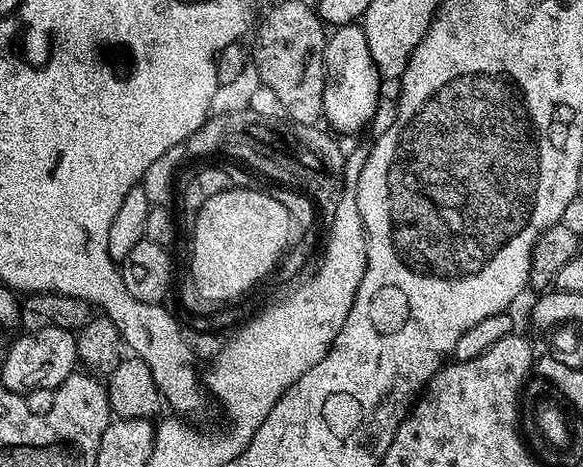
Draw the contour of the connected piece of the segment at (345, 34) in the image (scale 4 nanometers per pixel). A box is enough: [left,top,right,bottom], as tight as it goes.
[323,23,383,135]

